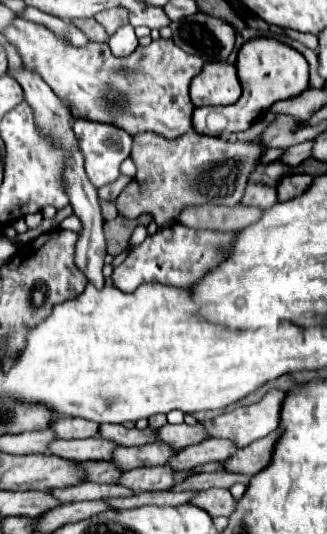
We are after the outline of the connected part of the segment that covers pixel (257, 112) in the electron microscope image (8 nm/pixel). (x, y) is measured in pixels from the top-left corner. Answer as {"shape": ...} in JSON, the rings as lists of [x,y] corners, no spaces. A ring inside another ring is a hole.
{"shape":[[[267,37],[251,39],[247,41],[237,57],[237,71],[239,71],[239,81],[243,87],[243,95],[235,105],[227,107],[199,107],[193,111],[193,129],[201,135],[211,135],[211,137],[223,137],[231,133],[239,133],[249,129],[273,103],[281,99],[295,97],[303,93],[309,87],[309,63],[305,57]]]}

